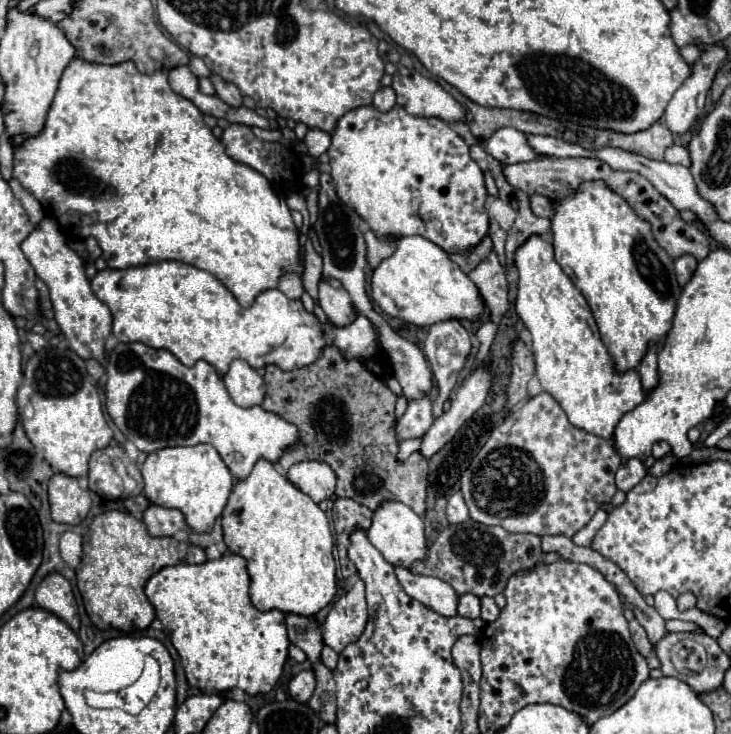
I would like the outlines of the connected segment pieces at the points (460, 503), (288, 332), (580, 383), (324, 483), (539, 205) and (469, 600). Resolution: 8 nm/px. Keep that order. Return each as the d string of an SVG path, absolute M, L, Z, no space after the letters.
M456 492L450 500L448 500L448 506L446 506L446 516L448 516L448 522L450 524L458 524L458 522L464 522L468 520L468 506L464 502L464 496L460 492Z
M156 262L126 270L106 268L100 270L90 280L90 284L92 292L110 308L112 334L120 342L144 342L146 346L152 346L156 350L166 348L176 354L176 358L180 358L184 366L192 366L194 362L204 358L218 370L218 374L224 374L230 362L236 358L246 360L252 368L276 364L282 370L296 370L316 362L328 346L338 348L346 360L368 360L382 352L378 330L362 314L356 314L356 318L348 326L336 326L328 320L320 322L316 314L304 308L302 300L290 300L276 288L260 292L250 308L238 308L238 312L234 312L234 296L230 294L230 290L210 272L198 270L184 262Z
M532 236L526 244L522 244L516 252L516 268L520 274L518 280L518 296L516 296L516 312L522 318L524 326L532 334L532 354L536 362L536 376L540 378L542 388L556 398L556 402L564 408L568 420L590 434L596 434L604 440L612 440L612 434L616 430L616 422L640 406L644 402L646 394L642 390L642 382L636 370L618 372L614 358L606 350L600 330L594 322L592 310L582 296L582 292L572 284L572 280L564 274L564 270L554 260L552 244L546 242L542 236Z
M316 460L298 462L288 470L286 476L296 488L308 494L314 502L322 502L334 494L336 474L326 462Z
M532 194L528 196L530 198L530 206L532 206L532 212L536 216L542 216L542 218L550 218L554 214L552 210L552 200L550 198L544 198L540 194Z
M462 594L458 602L458 614L466 618L478 618L480 616L480 598L476 594Z

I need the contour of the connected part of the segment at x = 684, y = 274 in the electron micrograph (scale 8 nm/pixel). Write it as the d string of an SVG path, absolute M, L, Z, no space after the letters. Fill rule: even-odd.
M684 254L684 256L674 260L674 270L676 270L680 286L684 286L690 280L692 272L696 270L696 264L698 264L698 260L694 256L690 256L690 254Z

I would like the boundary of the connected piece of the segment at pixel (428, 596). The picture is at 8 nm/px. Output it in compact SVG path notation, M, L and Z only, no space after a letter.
M396 568L396 576L404 588L404 592L424 606L432 608L440 616L456 616L458 594L452 590L448 582L440 582L440 578L416 576L406 568Z

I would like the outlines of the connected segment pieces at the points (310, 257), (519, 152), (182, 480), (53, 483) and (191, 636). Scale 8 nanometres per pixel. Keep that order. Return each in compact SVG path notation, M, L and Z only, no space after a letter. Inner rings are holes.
M307 240L305 244L304 260L305 264L302 274L303 286L305 291L317 302L318 283L322 275L323 261L321 255L316 252L310 240Z
M500 128L490 136L476 138L476 144L480 144L498 162L506 162L506 164L528 162L536 158L536 152L528 146L524 134L512 128Z
M198 444L198 446L174 446L174 448L160 448L148 454L146 462L142 464L142 478L144 478L144 496L158 506L176 508L184 514L188 528L198 534L212 532L216 518L222 514L228 494L234 486L234 478L220 458L218 450L212 444Z
M54 474L48 484L52 520L60 524L80 524L92 506L90 494L82 490L76 478Z
M224 554L218 560L204 564L178 564L166 566L156 572L146 584L146 596L156 610L156 618L170 630L170 640L180 654L188 684L202 692L224 692L240 688L246 694L268 694L288 660L288 632L286 614L280 610L260 612L248 596L248 570L246 560L238 554Z

